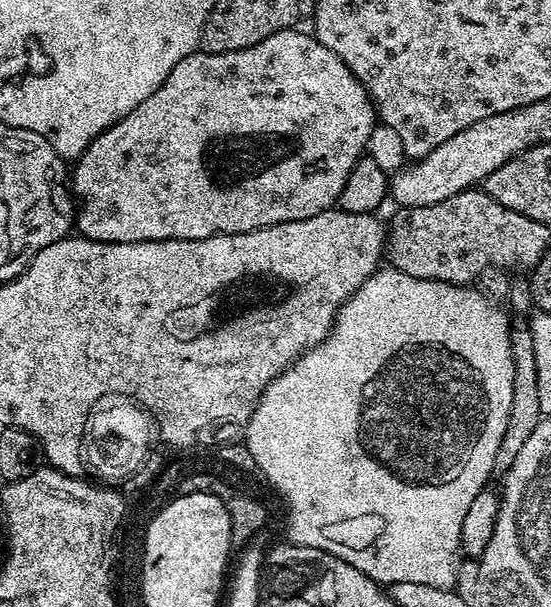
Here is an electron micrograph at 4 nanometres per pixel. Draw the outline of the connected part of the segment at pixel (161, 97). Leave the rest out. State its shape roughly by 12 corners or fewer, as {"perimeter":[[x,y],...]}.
{"perimeter":[[300,28],[178,60],[70,170],[99,242],[333,209],[378,127]]}

